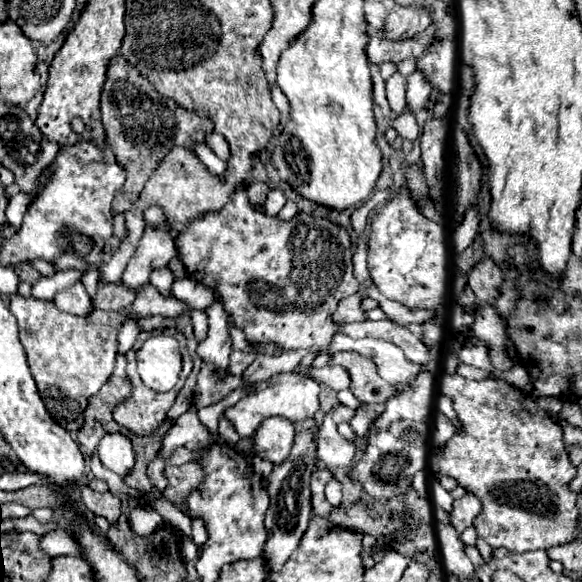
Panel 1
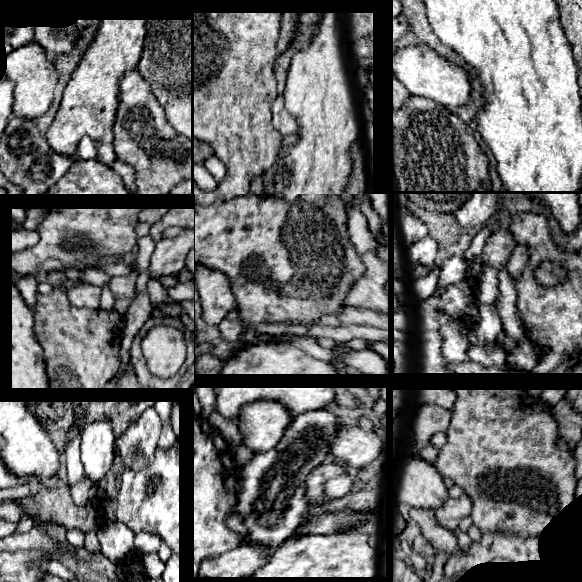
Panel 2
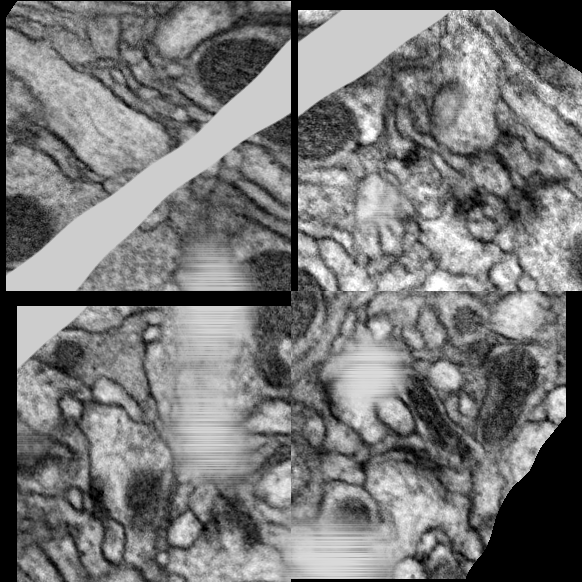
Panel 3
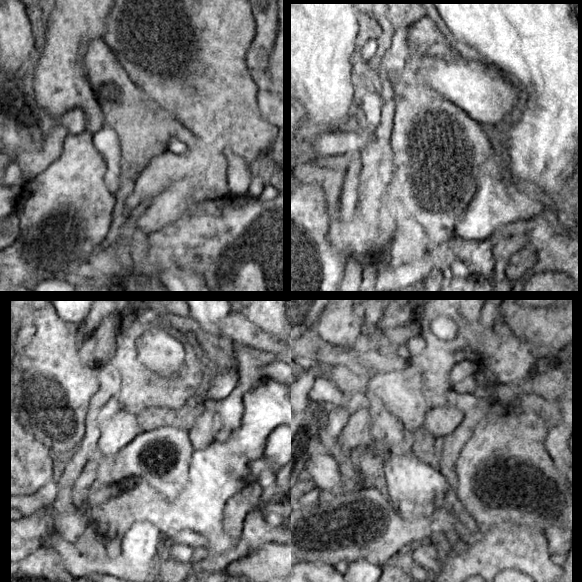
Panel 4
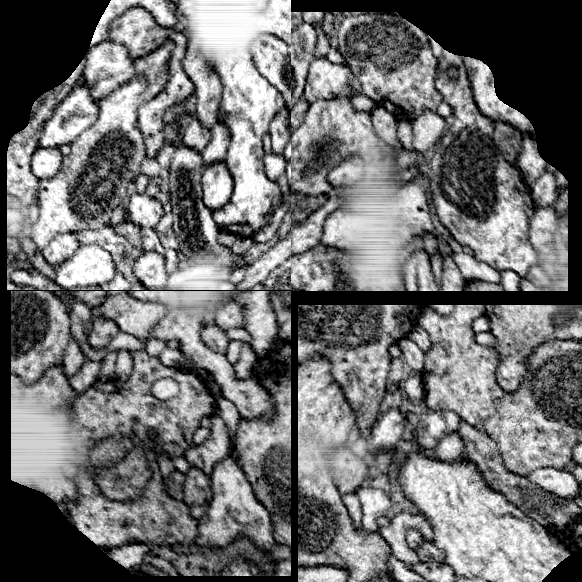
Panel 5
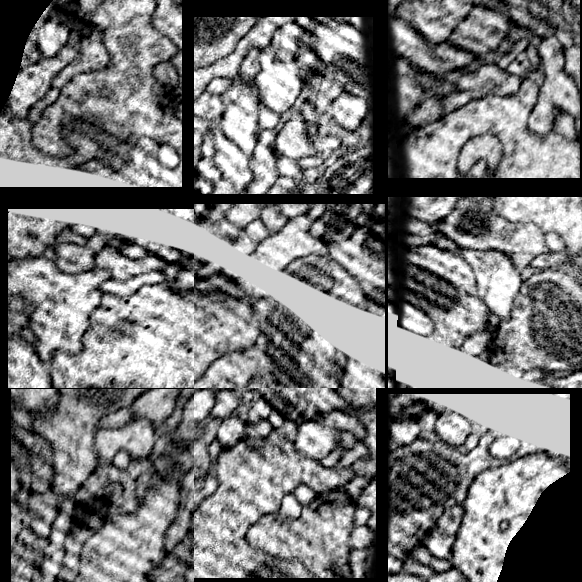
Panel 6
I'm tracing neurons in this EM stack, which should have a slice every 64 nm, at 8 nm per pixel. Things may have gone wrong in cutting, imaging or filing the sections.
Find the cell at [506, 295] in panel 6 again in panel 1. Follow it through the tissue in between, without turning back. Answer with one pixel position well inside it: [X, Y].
[115, 452]

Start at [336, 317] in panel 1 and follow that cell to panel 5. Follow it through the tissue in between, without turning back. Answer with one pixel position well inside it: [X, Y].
[228, 317]

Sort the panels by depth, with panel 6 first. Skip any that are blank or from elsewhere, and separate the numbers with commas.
6, 5, 4, 3, 2, 1

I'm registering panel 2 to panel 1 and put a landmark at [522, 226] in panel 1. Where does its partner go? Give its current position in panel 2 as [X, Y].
[535, 205]

